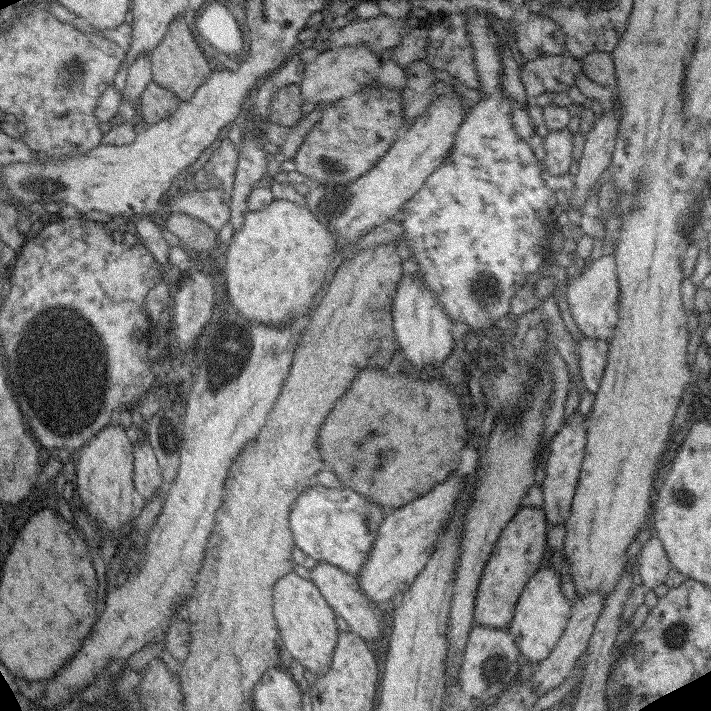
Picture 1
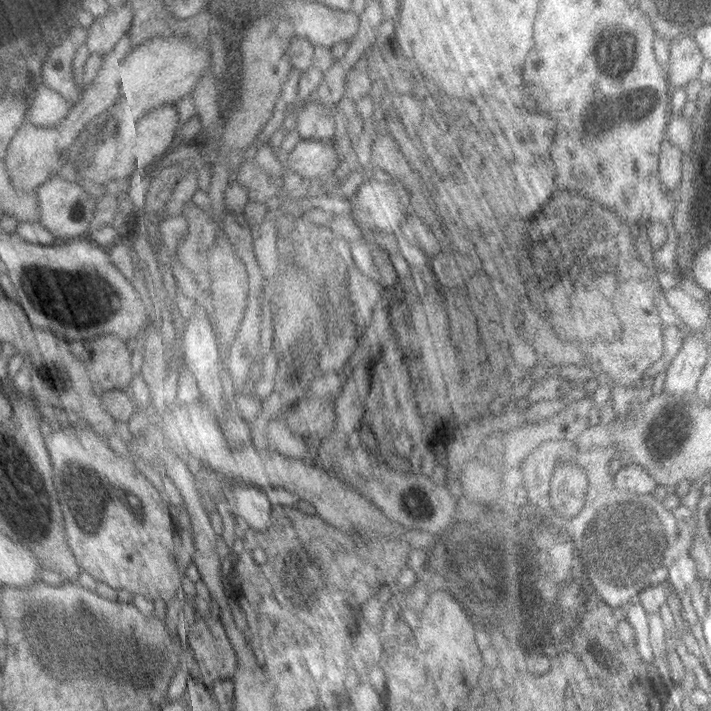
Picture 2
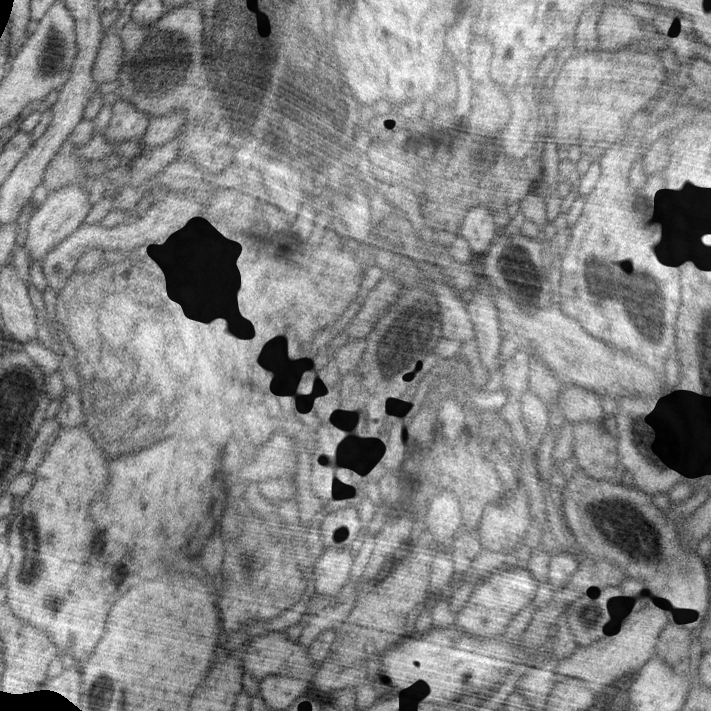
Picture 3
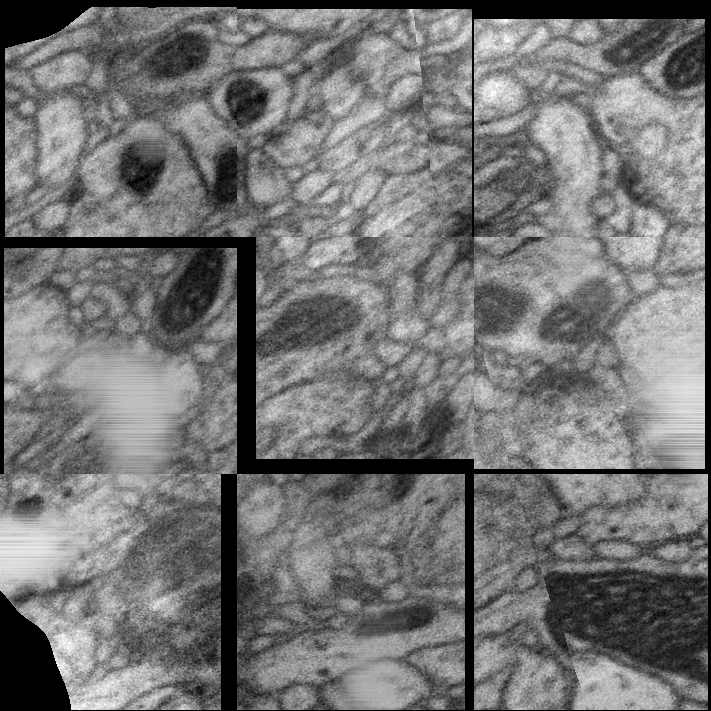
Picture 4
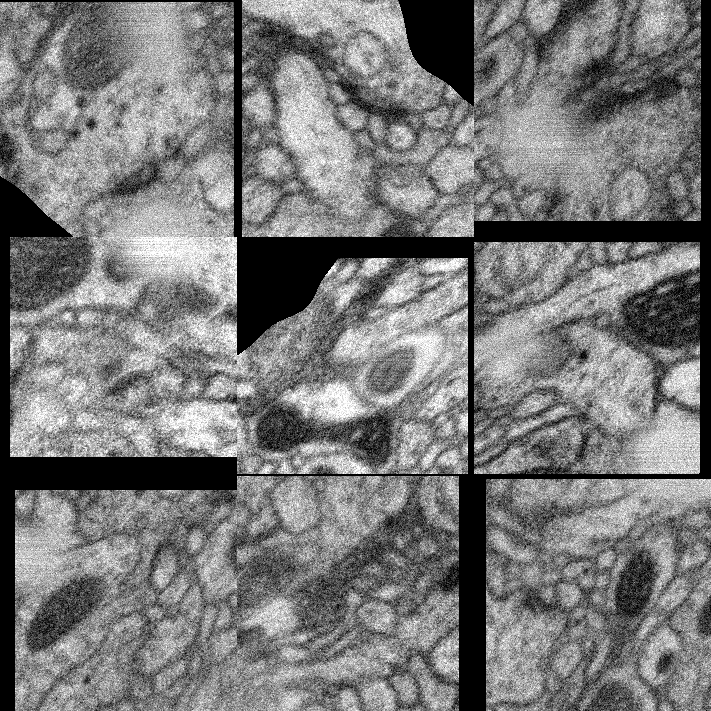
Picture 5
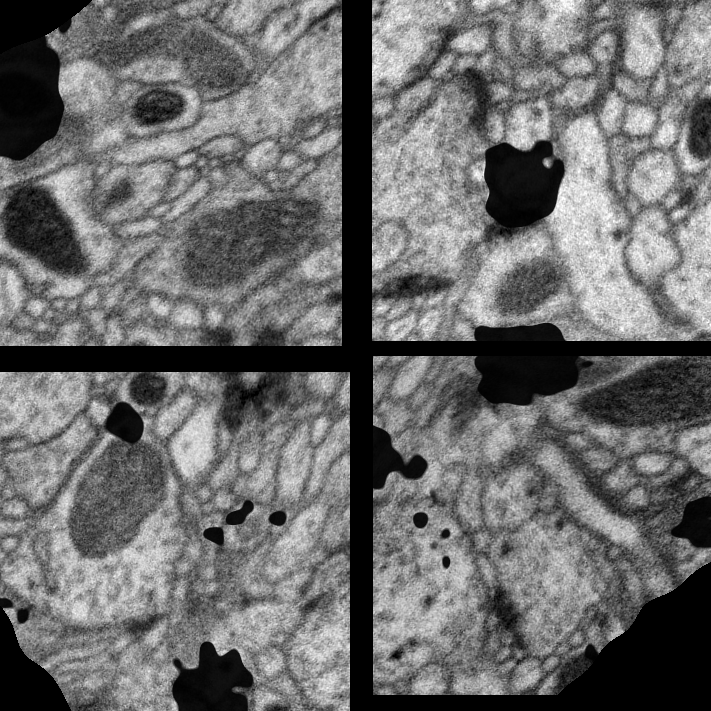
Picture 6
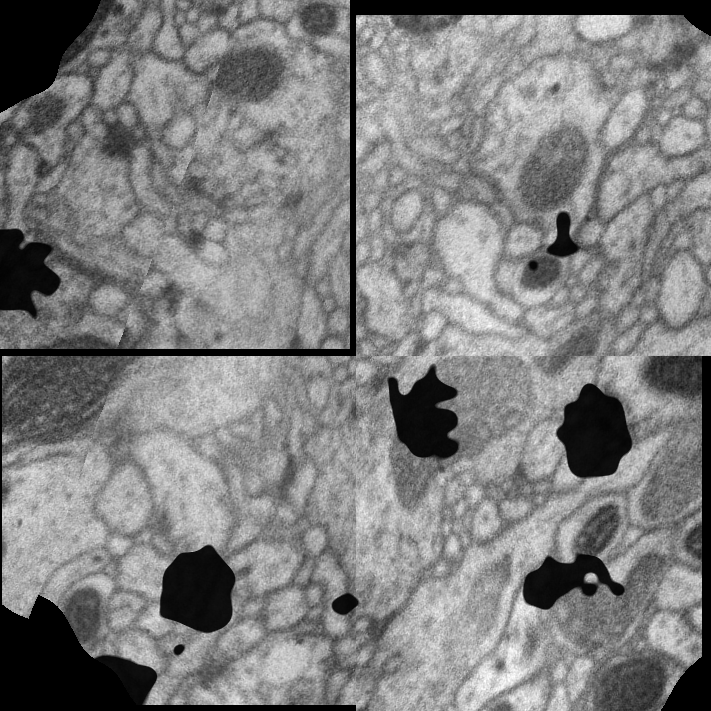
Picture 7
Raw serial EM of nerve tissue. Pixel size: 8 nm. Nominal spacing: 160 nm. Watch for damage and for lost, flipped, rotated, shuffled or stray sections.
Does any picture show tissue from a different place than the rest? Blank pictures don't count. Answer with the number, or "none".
1

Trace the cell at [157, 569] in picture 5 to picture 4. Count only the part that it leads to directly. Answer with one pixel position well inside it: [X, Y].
[406, 325]

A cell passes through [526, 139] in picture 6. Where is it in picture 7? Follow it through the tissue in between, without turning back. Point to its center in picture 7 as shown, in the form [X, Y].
[284, 609]

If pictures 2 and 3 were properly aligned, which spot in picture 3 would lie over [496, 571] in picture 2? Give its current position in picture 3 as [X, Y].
[294, 76]

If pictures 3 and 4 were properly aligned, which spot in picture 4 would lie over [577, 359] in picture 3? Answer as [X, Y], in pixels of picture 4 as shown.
[228, 190]

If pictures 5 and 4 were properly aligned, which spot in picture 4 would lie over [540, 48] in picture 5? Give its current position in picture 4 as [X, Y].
[395, 75]

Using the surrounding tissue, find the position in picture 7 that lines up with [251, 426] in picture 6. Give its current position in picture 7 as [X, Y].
[432, 290]

